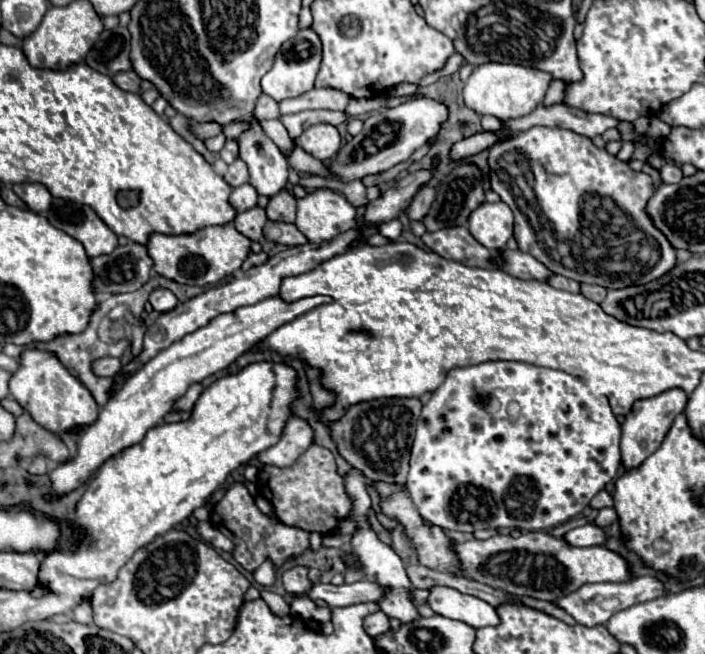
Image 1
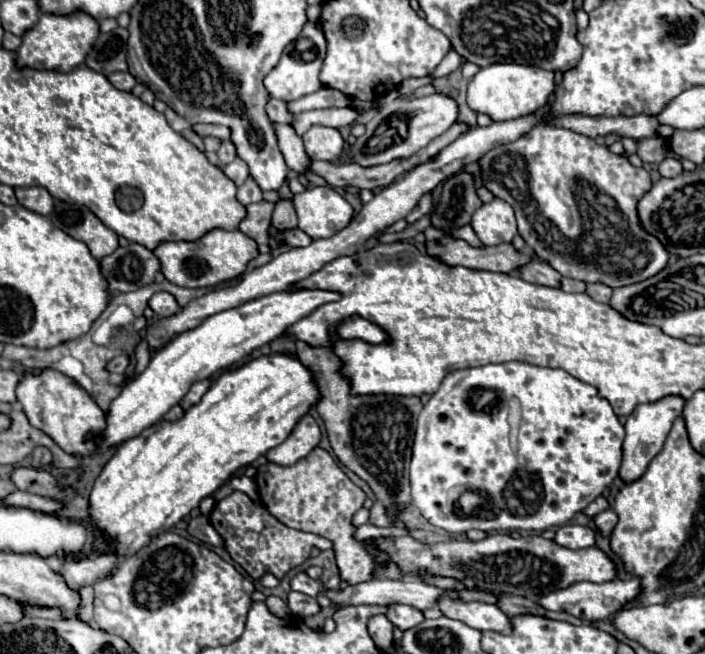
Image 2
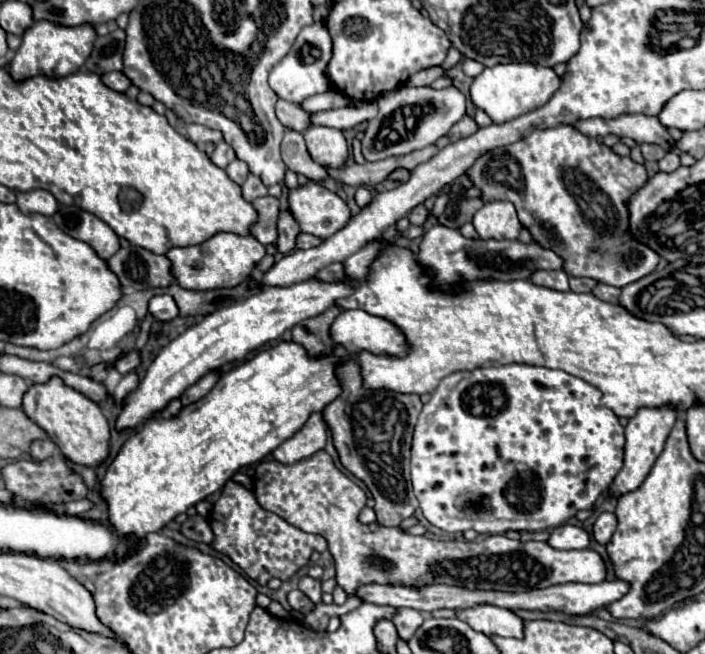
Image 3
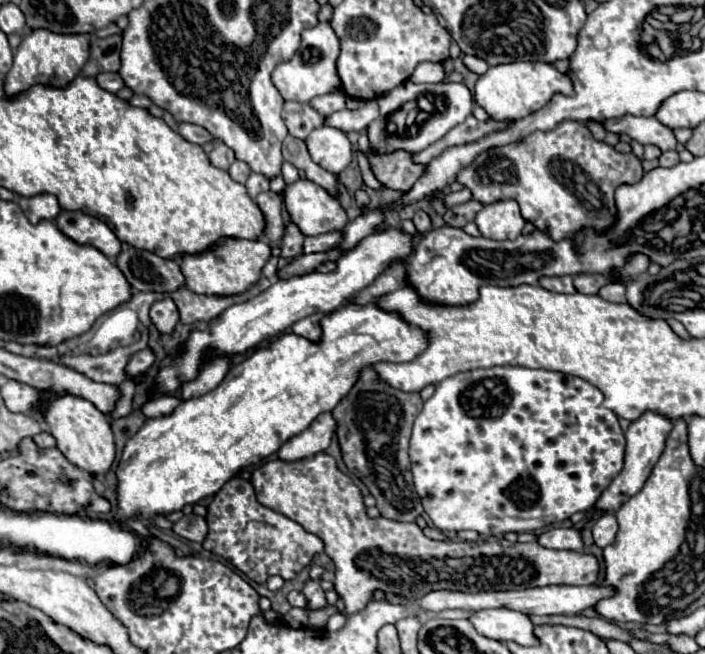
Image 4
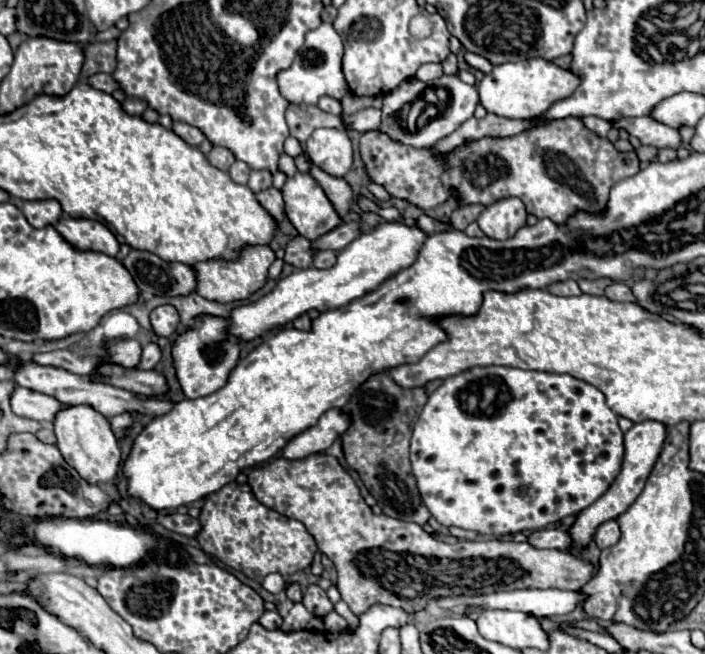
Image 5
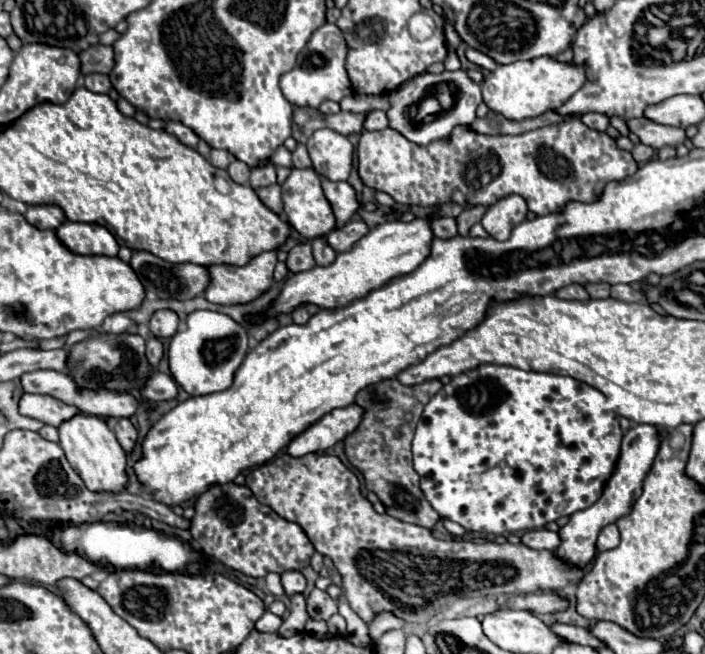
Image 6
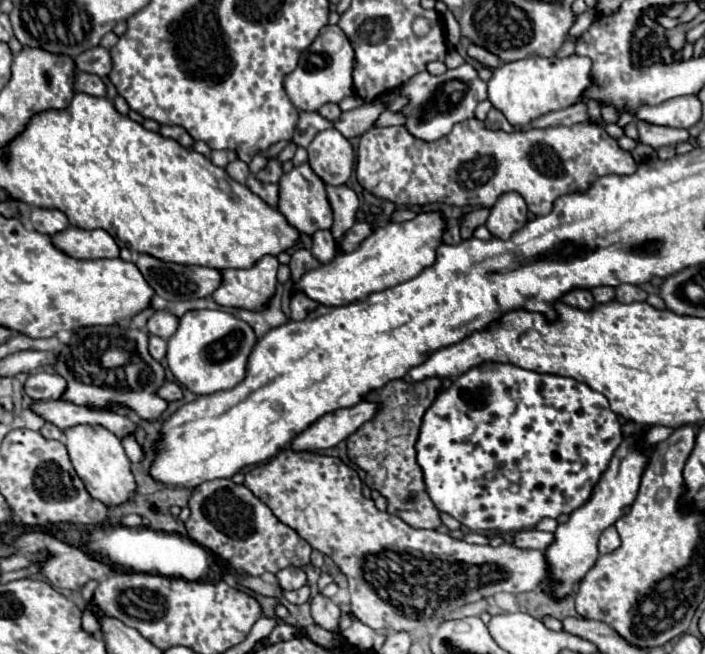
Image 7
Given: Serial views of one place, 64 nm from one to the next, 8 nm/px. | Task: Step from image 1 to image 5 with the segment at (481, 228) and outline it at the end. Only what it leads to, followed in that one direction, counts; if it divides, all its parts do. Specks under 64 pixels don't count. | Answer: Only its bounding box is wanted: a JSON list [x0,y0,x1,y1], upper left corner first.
[476,198,526,240]

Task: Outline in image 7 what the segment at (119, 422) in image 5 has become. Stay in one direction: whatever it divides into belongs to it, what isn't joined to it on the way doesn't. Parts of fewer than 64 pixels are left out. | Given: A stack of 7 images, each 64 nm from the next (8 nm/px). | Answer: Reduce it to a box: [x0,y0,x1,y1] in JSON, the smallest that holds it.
[122,434,142,462]

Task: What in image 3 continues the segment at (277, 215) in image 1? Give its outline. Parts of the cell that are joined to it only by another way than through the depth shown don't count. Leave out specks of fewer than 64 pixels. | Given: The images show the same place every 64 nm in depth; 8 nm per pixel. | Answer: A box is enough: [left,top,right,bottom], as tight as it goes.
[276,210,300,254]

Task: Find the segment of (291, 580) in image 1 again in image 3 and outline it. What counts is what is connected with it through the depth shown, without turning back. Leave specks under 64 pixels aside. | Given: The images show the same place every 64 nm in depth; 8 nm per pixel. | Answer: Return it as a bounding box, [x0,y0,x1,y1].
[298,576,322,604]

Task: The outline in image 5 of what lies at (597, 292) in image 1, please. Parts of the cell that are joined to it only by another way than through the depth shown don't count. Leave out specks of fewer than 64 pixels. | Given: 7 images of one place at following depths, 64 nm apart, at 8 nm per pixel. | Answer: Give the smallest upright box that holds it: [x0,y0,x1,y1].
[604,282,634,302]

